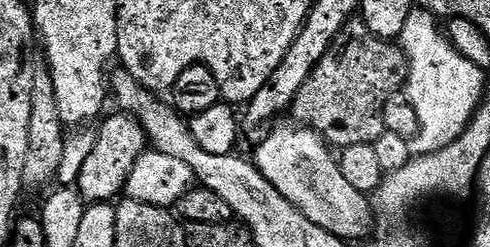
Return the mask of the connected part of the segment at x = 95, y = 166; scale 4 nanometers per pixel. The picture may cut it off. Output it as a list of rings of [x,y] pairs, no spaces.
[[[106,115],[100,121],[101,129],[96,129],[90,154],[87,155],[83,168],[79,170],[75,187],[81,193],[81,199],[89,204],[116,201],[124,193],[125,183],[131,174],[131,166],[135,166],[135,162],[147,150],[141,123],[134,116],[116,115],[109,117]]]

